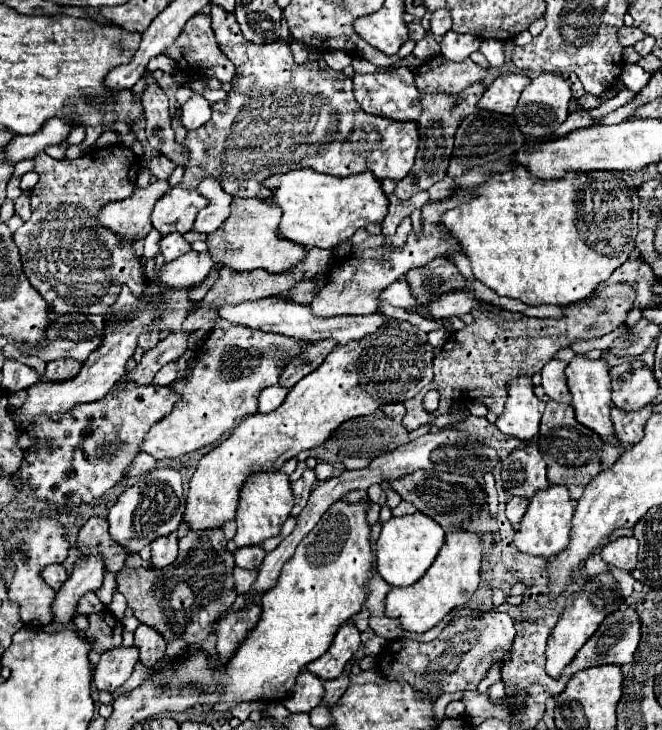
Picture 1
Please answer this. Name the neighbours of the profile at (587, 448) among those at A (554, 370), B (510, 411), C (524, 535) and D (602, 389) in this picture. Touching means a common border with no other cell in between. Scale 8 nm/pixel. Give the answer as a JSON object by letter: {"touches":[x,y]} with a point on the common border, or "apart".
{"A":{"touches":[559,401]},"B":{"touches":[540,421]},"C":{"touches":[567,488]},"D":{"touches":[585,425]}}

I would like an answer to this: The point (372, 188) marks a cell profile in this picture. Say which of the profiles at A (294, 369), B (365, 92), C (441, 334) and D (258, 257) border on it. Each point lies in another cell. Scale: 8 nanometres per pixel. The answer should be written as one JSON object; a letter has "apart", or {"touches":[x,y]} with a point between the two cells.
{"A":"apart","B":"apart","C":"apart","D":{"touches":[278,224]}}

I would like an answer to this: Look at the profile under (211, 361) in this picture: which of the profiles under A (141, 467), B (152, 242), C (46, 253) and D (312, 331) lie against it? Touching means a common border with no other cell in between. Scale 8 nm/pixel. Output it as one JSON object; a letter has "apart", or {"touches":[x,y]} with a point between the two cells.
{"A":{"touches":[150,455]},"B":"apart","C":"apart","D":{"touches":[264,330]}}

